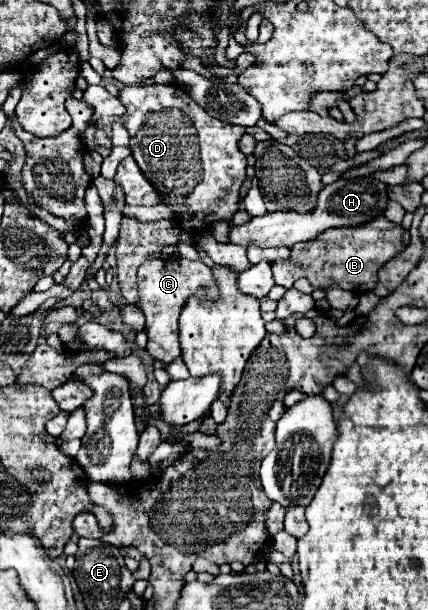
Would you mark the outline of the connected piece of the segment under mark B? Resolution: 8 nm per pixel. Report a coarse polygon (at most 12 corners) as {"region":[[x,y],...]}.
{"region":[[403,226],[333,228],[273,262],[275,284],[371,292]]}

